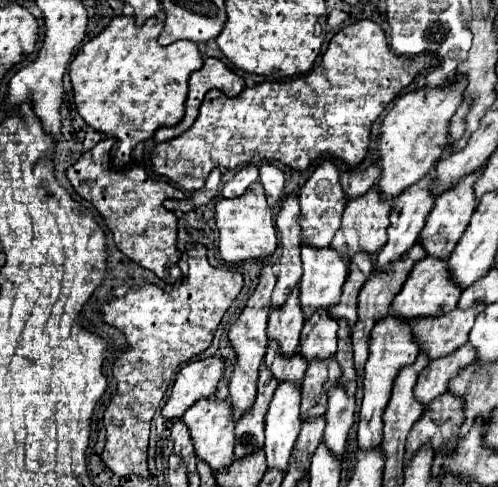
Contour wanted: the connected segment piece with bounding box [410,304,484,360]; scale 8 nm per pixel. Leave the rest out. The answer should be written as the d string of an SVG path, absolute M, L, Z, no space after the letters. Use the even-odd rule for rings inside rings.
M482 304L468 310L452 310L444 316L430 316L426 320L414 320L412 336L420 344L422 352L430 358L442 358L458 350L468 342L468 332L472 330L474 318L482 312Z

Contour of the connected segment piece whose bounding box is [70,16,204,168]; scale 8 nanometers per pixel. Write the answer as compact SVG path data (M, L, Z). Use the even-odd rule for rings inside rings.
M116 16L96 38L92 38L80 48L80 52L70 64L70 82L74 90L76 110L96 132L114 138L112 164L116 168L126 166L130 162L134 146L152 138L156 128L176 126L182 120L188 78L204 64L198 46L190 40L178 40L172 46L160 46L156 38L163 30L163 25L158 18L150 18L144 22L144 26L136 28L132 16Z

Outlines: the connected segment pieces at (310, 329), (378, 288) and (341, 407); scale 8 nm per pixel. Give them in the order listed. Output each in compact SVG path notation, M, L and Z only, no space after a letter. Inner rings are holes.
M316 312L304 322L298 352L306 362L332 358L336 354L336 332L338 322L330 320L328 312Z
M418 242L416 246L406 254L402 256L402 260L398 260L398 264L394 264L394 268L390 268L390 272L382 272L382 276L378 276L378 272L372 272L370 280L364 284L364 288L360 290L360 296L358 296L358 322L352 330L352 346L354 346L354 368L356 368L356 374L362 376L364 374L364 364L368 360L368 344L370 344L370 332L374 328L374 324L382 318L388 316L388 310L390 310L390 304L394 300L394 296L402 290L412 266L422 260L422 248L418 248Z
M336 384L328 396L328 410L324 414L326 430L324 430L324 444L328 450L340 460L344 456L344 444L354 424L354 398L346 396L344 388Z

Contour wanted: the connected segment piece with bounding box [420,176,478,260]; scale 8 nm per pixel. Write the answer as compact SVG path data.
M466 176L466 180L462 180L462 184L458 184L458 188L450 188L450 192L446 192L446 196L438 196L438 200L434 202L432 212L426 218L426 224L420 232L420 244L426 250L428 256L432 258L440 258L440 260L448 260L448 256L452 254L452 250L456 248L458 240L462 238L474 208L474 180L478 176Z

